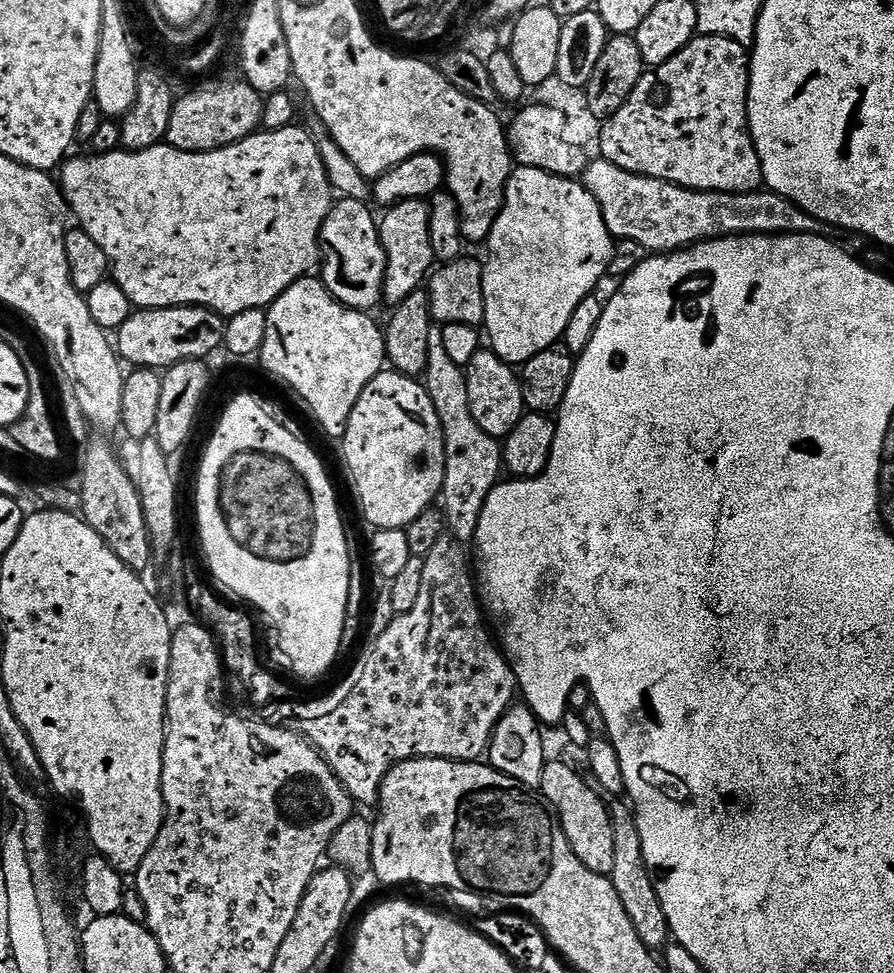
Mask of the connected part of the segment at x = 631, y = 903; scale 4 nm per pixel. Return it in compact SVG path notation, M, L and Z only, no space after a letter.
M590 771L581 773L585 785L593 791L599 799L604 798L604 805L611 814L611 826L614 830L614 867L611 870L609 880L618 891L622 906L626 914L634 923L638 936L649 950L663 949L670 938L668 919L662 910L661 899L658 898L656 887L653 885L652 875L646 866L645 855L642 854L641 835L638 834L635 811L631 805L621 796L616 796L610 790L604 789Z

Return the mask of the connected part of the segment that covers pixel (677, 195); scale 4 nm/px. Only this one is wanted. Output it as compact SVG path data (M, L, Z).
M603 158L593 159L583 172L582 182L599 204L603 221L610 230L613 239L638 242L652 254L667 254L691 247L702 240L719 239L733 235L815 235L833 239L836 229L832 224L823 223L813 216L805 214L796 204L782 198L777 192L761 188L752 192L698 192L691 188L680 187L662 179L634 175L622 170Z

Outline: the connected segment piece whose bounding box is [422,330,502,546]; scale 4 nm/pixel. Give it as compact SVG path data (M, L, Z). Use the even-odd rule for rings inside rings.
M433 330L430 334L430 354L422 380L430 394L430 402L434 402L434 410L438 410L438 422L442 422L446 446L442 493L444 522L451 539L468 546L476 539L486 498L502 480L502 444L497 437L486 434L478 422L474 422L474 414L470 414L470 394L466 394L466 371L447 356L439 330Z

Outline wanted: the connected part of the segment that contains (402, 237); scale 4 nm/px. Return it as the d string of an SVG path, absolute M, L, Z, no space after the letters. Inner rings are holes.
M403 200L391 205L388 212L378 220L380 241L386 258L384 271L383 303L395 306L402 303L410 294L421 291L437 263L434 250L430 246L430 210L428 200Z

